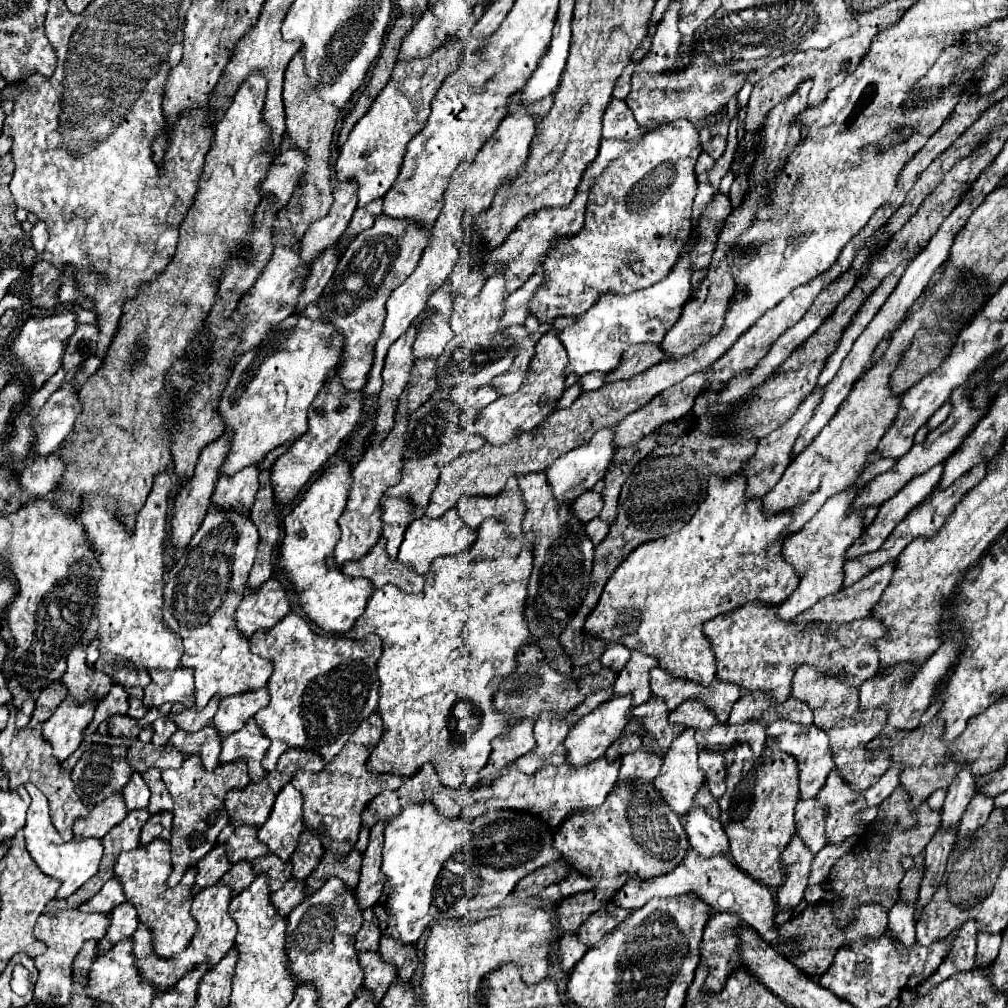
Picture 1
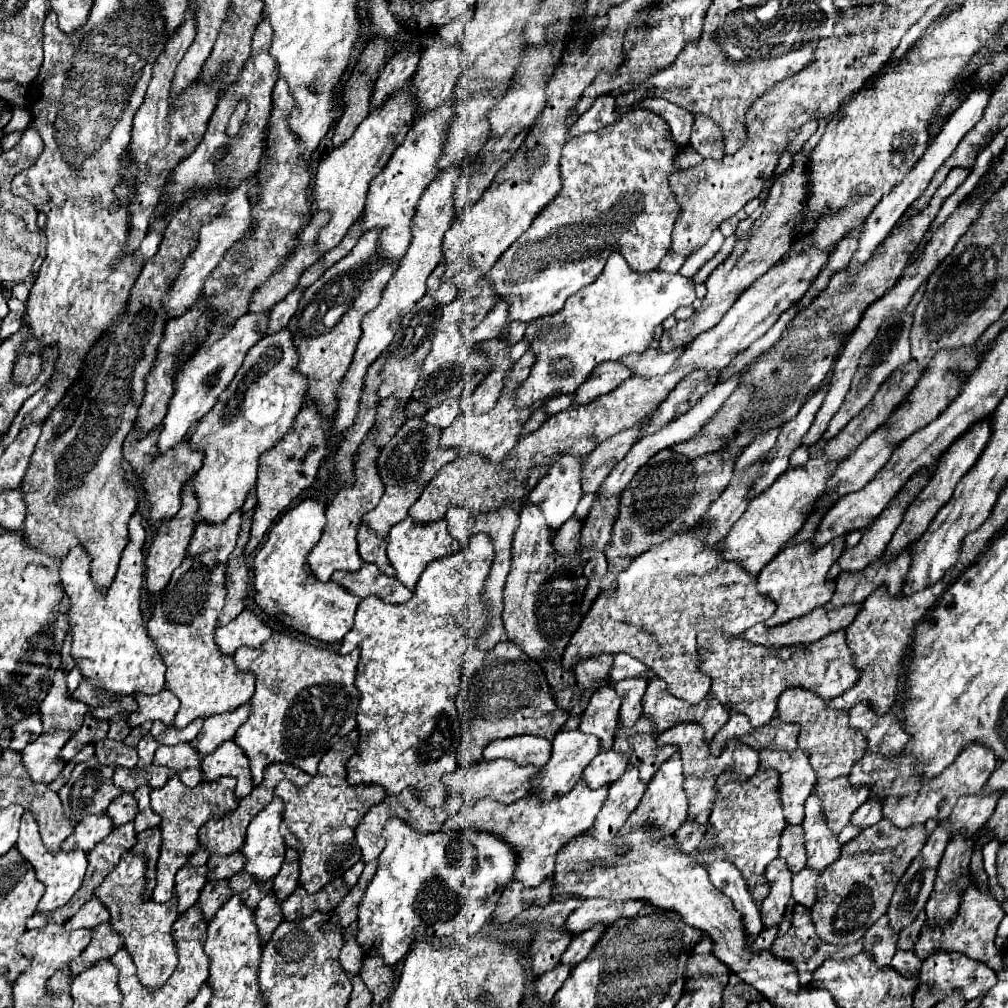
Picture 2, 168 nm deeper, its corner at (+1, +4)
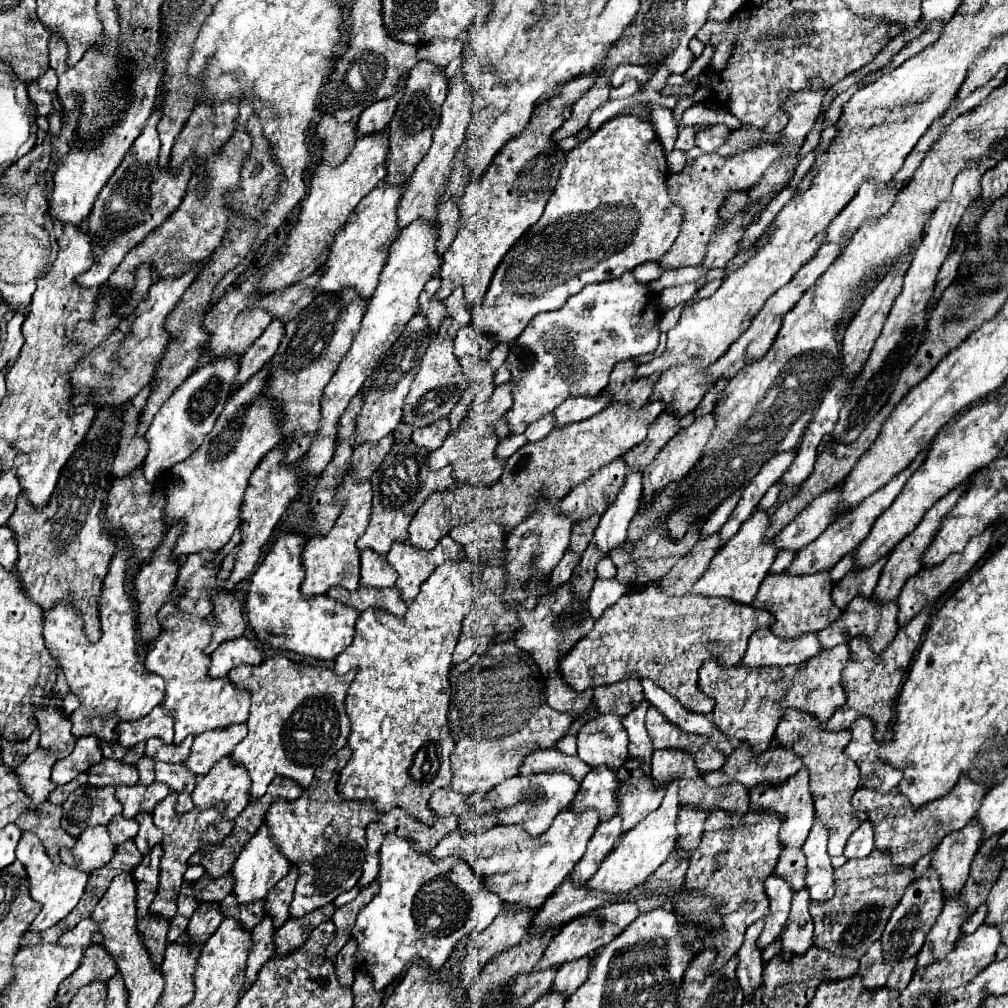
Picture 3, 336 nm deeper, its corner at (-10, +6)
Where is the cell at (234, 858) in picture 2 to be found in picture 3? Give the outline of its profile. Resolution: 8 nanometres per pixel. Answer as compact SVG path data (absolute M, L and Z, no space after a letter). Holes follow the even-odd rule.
M223 875L221 879L199 879L193 885L193 895L201 903L219 903L231 893L231 875Z

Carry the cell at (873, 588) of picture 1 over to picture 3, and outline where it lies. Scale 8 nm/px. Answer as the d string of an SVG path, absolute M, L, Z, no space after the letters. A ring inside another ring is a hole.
M769 627L755 631L749 639L747 653L743 657L745 667L785 667L791 663L803 663L819 653L817 635L803 635L795 643L787 643L771 633Z

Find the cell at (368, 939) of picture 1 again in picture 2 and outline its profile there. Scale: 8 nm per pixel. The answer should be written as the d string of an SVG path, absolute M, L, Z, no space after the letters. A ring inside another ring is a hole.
M354 921L344 929L344 949L340 951L340 963L344 965L346 973L358 973L364 963L364 949L356 941L358 923Z

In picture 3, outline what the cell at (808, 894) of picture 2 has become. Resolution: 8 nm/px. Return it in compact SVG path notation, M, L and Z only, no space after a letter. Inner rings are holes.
M801 889L793 895L789 919L779 933L781 941L781 959L791 959L803 955L813 945L813 919L809 915L809 895L807 889Z

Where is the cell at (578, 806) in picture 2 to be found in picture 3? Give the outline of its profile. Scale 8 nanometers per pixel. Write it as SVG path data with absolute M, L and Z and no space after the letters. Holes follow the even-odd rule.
M565 809L539 839L527 839L517 827L493 827L475 831L473 835L459 835L459 831L453 831L449 837L441 839L429 855L435 859L451 855L463 859L465 865L475 871L477 879L499 895L503 909L539 909L583 857L597 823L599 815L591 809L583 811L583 815Z

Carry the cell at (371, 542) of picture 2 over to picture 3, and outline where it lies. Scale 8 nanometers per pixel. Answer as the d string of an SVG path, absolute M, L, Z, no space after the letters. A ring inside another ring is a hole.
M361 551L361 587L387 589L395 585L395 571L387 567L383 555L375 555L373 551Z

